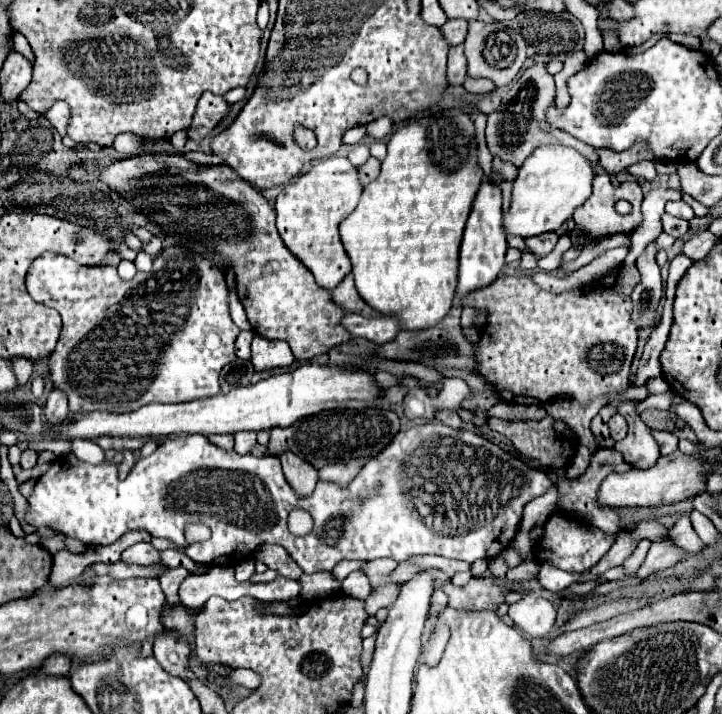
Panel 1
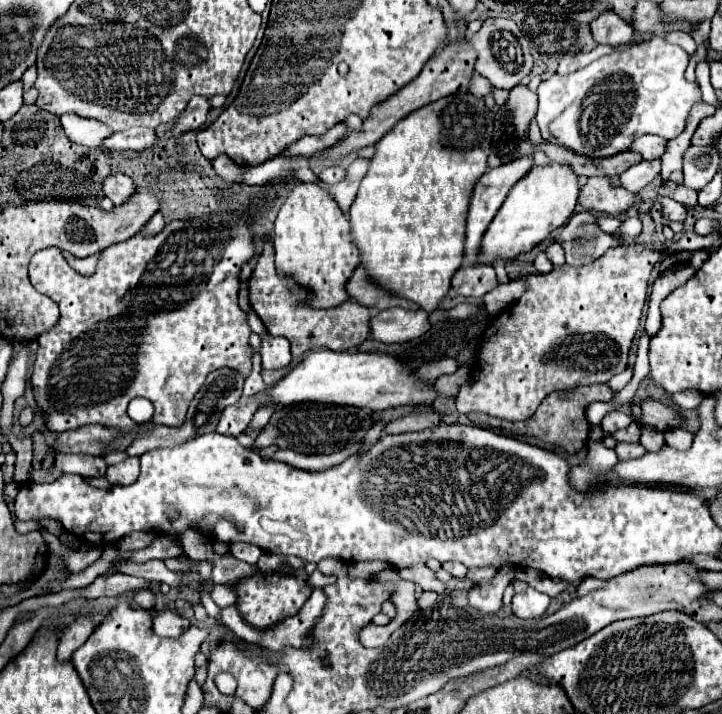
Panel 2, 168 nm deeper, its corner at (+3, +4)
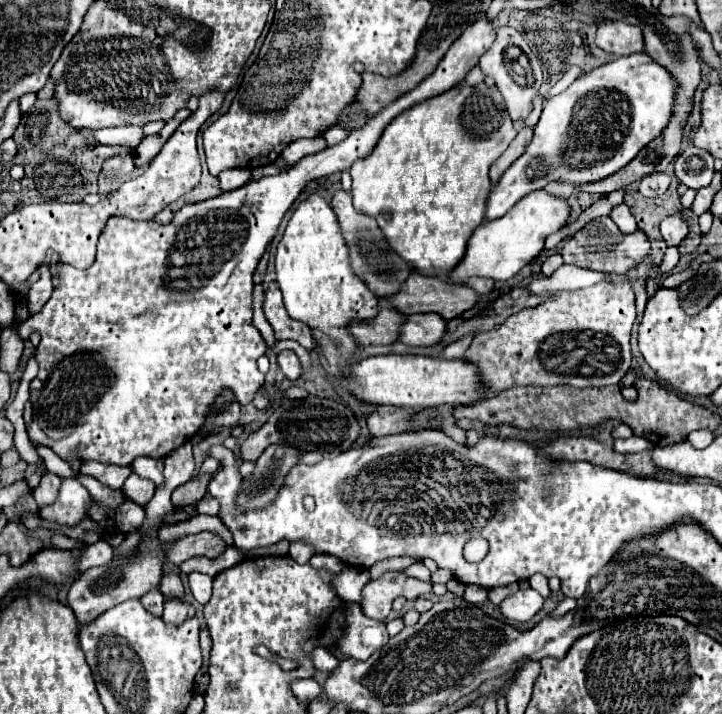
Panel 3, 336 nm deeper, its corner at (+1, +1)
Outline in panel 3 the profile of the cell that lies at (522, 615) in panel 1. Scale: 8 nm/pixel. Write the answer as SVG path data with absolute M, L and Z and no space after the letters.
M520 589L514 595L508 595L500 603L500 611L506 619L528 621L540 611L542 603L544 603L544 597L540 593L536 593L534 589Z

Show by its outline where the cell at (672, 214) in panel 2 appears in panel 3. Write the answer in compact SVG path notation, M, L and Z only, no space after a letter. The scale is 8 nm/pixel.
M670 215L660 223L660 233L662 233L668 247L678 247L680 241L686 239L688 227L678 215Z

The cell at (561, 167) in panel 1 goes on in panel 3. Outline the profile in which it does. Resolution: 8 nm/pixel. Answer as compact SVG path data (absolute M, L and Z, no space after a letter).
M534 191L526 195L504 217L484 221L474 229L462 261L450 271L450 283L466 285L470 277L486 277L492 281L506 281L514 277L524 265L532 263L542 253L546 235L562 229L568 223L568 217L570 209L564 199L548 195L546 191Z

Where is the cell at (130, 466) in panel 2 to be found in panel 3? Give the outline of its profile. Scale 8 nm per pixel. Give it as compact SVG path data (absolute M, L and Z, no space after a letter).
M132 473L132 475L126 479L122 491L124 491L134 503L138 503L138 505L144 507L144 505L152 499L152 493L156 491L156 485L154 485L154 481L142 479L142 477L138 477L138 475Z

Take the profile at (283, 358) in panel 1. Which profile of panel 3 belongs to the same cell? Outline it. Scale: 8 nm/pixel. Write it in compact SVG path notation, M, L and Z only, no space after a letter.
M282 351L278 355L278 365L284 371L284 375L288 379L292 379L292 381L296 381L302 375L302 365L300 365L300 361L298 361L294 351Z

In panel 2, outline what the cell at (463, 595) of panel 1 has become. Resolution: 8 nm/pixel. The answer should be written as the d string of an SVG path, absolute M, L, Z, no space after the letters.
M416 564L416 566L410 566L410 568L402 568L400 570L400 576L418 584L422 590L434 590L438 594L444 594L446 592L446 586L436 578L436 574L426 568L424 564Z

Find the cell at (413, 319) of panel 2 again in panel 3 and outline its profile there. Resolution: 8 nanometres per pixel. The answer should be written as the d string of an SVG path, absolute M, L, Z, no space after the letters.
M436 313L410 315L402 325L400 341L414 347L436 345L446 333L446 321Z

